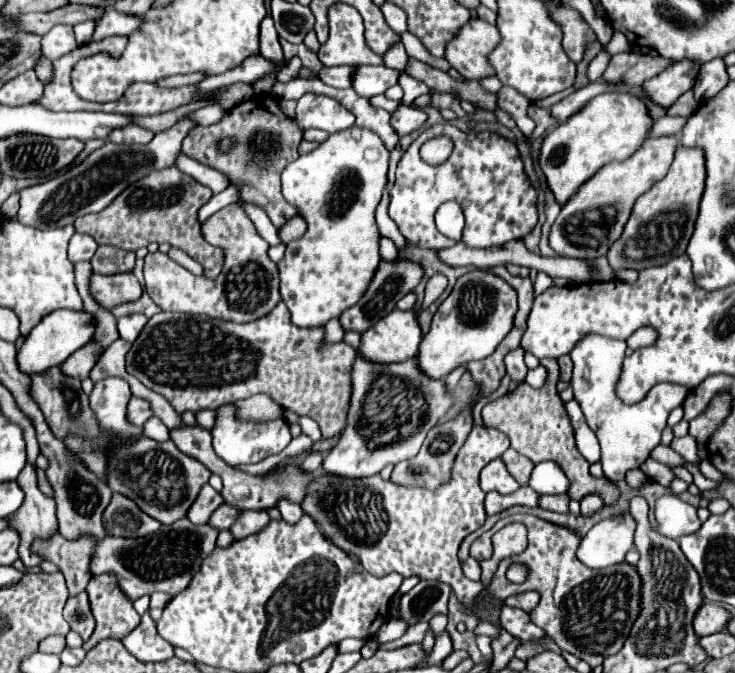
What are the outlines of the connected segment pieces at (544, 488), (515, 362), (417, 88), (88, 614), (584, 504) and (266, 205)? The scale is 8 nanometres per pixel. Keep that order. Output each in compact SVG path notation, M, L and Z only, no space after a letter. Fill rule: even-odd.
M544 461L534 466L529 486L540 494L562 494L567 492L570 483L558 464Z
M516 348L516 350L510 350L508 356L506 356L506 370L510 374L512 380L516 382L524 382L524 374L528 372L526 364L524 364L524 348Z
M404 72L400 74L398 84L400 84L400 88L404 90L404 98L402 98L402 102L404 102L406 106L410 106L410 104L414 102L414 98L418 98L420 94L428 94L428 86L426 86L424 82L420 82L420 80L416 80L416 78L404 74Z
M86 592L68 598L68 602L64 606L64 620L70 624L70 628L74 632L78 632L82 636L82 640L90 638L90 634L94 632L94 616L90 610Z
M586 496L582 502L580 502L580 508L582 508L582 516L588 518L592 514L596 514L600 508L602 508L602 500L598 496Z
M260 96L248 100L248 106L234 106L232 110L228 110L228 116L224 116L220 124L194 128L184 138L182 152L198 160L200 164L224 172L230 178L230 182L240 188L242 200L264 208L272 224L280 228L286 220L296 216L296 208L292 208L292 204L288 204L282 196L280 174L292 160L296 160L296 156L300 156L300 140L302 130L296 126L296 122L278 108L276 100L272 100L270 96ZM222 138L236 138L238 144L228 154L222 154L218 150L218 142Z

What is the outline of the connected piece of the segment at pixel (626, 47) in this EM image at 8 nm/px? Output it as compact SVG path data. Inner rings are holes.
M614 32L614 38L612 38L612 42L606 46L606 52L608 52L610 56L614 56L614 54L620 54L620 52L630 52L630 50L632 50L632 46L628 44L626 36L624 36L624 34L620 34L620 32Z

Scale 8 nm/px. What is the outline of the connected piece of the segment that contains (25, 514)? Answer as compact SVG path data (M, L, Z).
M26 464L26 468L20 472L16 482L24 490L26 498L24 498L24 504L18 508L18 512L14 512L8 518L12 520L12 528L16 528L22 536L20 560L24 562L24 566L32 568L32 566L38 566L40 562L44 562L44 558L40 554L32 552L34 538L48 540L58 532L56 504L54 504L54 498L48 498L38 490L36 470L30 464Z

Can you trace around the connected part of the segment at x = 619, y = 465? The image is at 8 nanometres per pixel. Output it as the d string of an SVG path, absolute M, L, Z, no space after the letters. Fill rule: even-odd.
M588 336L570 352L574 362L574 400L580 404L588 426L596 432L602 448L604 476L612 482L624 480L628 470L640 468L640 464L650 458L650 452L660 444L660 434L666 428L668 412L672 412L672 408L676 406L682 406L688 394L688 390L678 388L678 384L658 384L642 402L632 406L624 404L616 396L616 384L622 372L624 352L626 342L606 336Z

